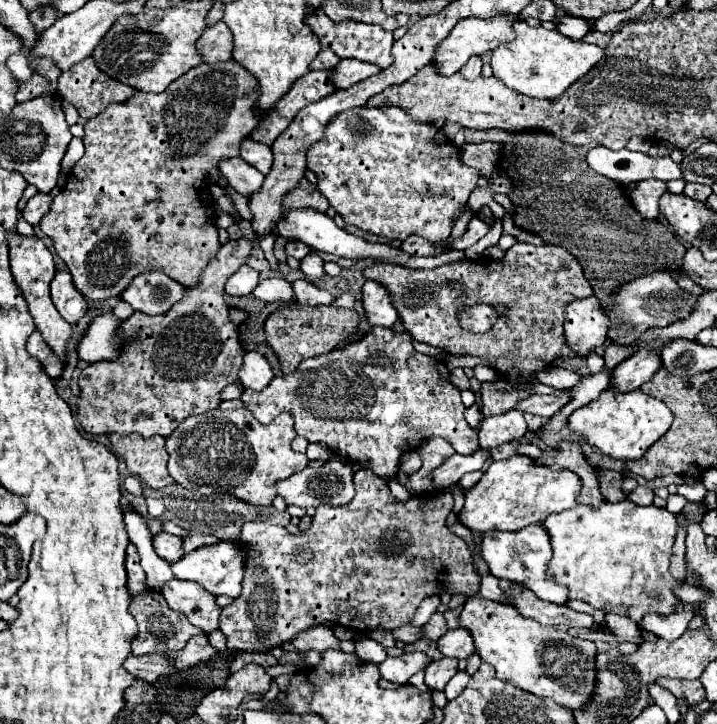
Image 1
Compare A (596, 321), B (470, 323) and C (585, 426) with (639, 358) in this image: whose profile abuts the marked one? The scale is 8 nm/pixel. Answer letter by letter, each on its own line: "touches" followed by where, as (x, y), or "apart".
A: apart
B: apart
C: touches (622, 391)

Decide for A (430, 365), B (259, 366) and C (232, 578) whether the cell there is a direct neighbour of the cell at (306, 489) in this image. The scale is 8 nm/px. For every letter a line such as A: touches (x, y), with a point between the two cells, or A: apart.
A: touches (345, 458)
B: apart
C: apart

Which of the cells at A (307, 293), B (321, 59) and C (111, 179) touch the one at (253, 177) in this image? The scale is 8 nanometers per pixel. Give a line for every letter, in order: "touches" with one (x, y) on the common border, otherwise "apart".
A: apart
B: apart
C: touches (225, 157)

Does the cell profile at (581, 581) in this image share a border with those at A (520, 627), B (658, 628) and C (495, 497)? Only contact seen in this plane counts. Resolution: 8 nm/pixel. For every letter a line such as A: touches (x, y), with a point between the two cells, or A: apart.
A: apart
B: touches (656, 613)
C: touches (562, 469)

